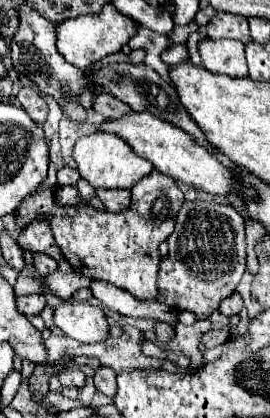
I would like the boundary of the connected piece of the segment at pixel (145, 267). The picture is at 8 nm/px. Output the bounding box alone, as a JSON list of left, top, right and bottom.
[18,168,184,300]

